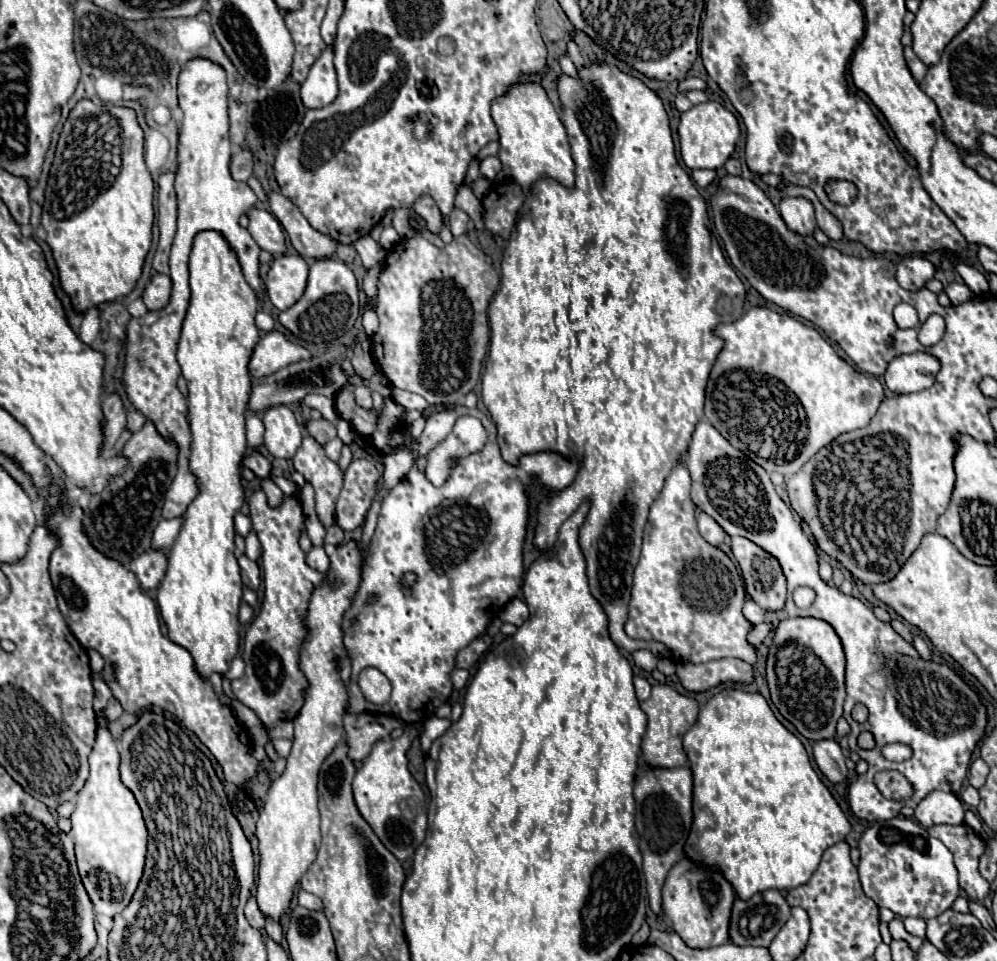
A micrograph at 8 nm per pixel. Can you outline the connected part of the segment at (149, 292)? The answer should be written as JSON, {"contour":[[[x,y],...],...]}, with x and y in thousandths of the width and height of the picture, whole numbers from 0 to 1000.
{"contour":[[[153,285],[149,298],[143,304],[143,314],[149,323],[161,323],[170,316],[172,308],[172,289],[168,285]]]}

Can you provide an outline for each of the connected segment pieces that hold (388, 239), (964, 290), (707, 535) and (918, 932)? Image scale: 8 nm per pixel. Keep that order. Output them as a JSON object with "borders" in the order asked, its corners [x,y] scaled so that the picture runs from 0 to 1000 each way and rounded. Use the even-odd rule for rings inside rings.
{"borders":[[[[390,235],[390,237],[386,237],[386,239],[384,239],[384,243],[382,243],[382,250],[380,250],[380,252],[382,252],[384,256],[388,256],[388,258],[394,258],[400,250],[402,250],[402,248],[400,248],[400,243],[396,241],[396,237],[394,237],[394,235]]],[[[954,293],[954,296],[948,300],[948,304],[950,304],[950,308],[952,308],[952,312],[954,312],[954,316],[956,316],[956,318],[966,316],[968,312],[982,310],[982,308],[980,308],[980,306],[976,306],[968,296],[960,296],[960,293]]],[[[701,533],[699,545],[701,545],[703,558],[705,558],[711,566],[715,566],[715,568],[723,568],[723,566],[725,566],[725,562],[727,562],[727,552],[725,552],[711,535]]],[[[908,955],[906,961],[908,961],[910,970],[914,970],[914,972],[918,972],[922,976],[928,976],[928,957],[924,957],[924,955]]]]}

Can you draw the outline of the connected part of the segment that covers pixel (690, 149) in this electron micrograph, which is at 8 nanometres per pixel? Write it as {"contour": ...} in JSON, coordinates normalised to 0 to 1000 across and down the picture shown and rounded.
{"contour":[[[711,104],[711,106],[699,108],[699,110],[691,112],[691,117],[683,119],[679,139],[681,139],[683,164],[689,175],[693,175],[693,177],[697,177],[697,175],[721,177],[721,175],[725,175],[727,166],[735,160],[743,135],[741,135],[739,123],[727,110]]]}

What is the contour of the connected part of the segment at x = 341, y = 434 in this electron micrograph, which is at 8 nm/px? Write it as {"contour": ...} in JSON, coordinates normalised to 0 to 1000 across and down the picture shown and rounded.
{"contour":[[[341,436],[338,443],[338,454],[348,463],[352,463],[354,456],[354,447],[350,443],[350,440],[344,436]]]}

